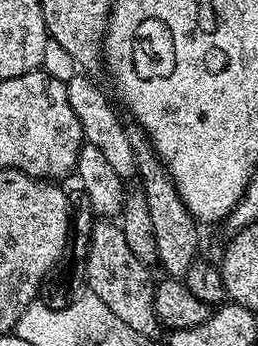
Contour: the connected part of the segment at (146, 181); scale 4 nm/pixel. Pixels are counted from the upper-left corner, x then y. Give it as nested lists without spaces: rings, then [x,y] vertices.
[[[134,126],[127,131],[128,142],[132,144],[136,158],[136,176],[142,179],[140,191],[148,202],[148,214],[152,217],[152,231],[156,234],[156,254],[158,264],[165,275],[170,278],[185,277],[188,266],[199,259],[198,228],[194,216],[184,206],[178,191],[174,188],[168,170],[162,165],[159,156],[154,155],[154,148],[150,144],[146,133]]]

